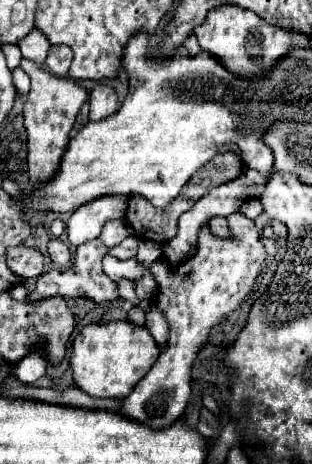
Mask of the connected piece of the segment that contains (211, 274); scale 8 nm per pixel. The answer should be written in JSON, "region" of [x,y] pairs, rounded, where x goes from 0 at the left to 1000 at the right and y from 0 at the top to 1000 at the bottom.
{"region":[[[744,459],[731,468],[731,485],[750,511],[724,519],[686,511],[673,502],[673,485],[660,485],[635,506],[622,550],[603,554],[603,563],[558,571],[558,588],[538,584],[545,571],[519,558],[481,575],[506,606],[500,662],[538,683],[545,696],[545,735],[474,808],[449,817],[429,843],[391,864],[385,894],[487,925],[526,925],[551,916],[603,869],[609,791],[667,726],[667,713],[737,670],[750,670],[795,631],[808,631],[808,614],[840,580],[853,537],[808,472],[782,468],[776,459]]]}

